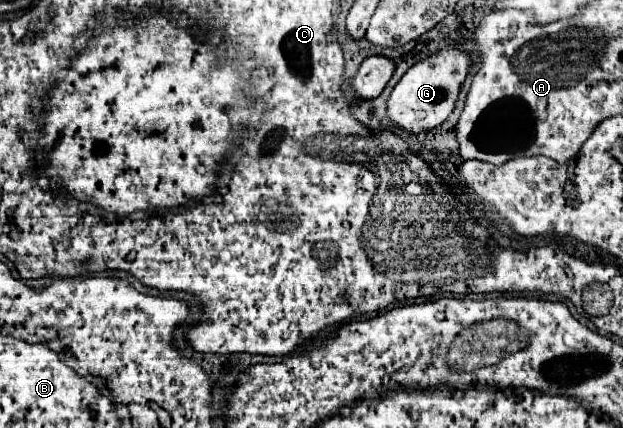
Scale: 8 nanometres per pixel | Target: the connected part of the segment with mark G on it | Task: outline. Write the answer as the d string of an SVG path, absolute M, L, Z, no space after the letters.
M443 48L439 52L435 52L429 60L423 60L419 64L415 64L413 68L409 68L403 78L397 82L397 86L393 88L389 100L387 100L387 116L389 120L417 136L423 138L427 132L431 132L435 126L443 124L447 120L447 116L453 112L457 94L459 94L459 86L467 76L471 58L457 50L457 48Z

